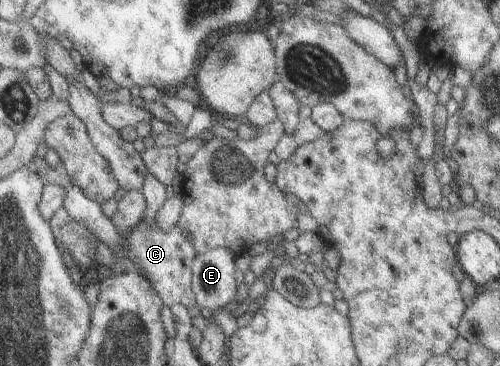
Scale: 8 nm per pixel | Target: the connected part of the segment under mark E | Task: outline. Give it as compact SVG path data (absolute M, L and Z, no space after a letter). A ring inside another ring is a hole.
M211 248L201 253L196 253L194 260L190 264L191 270L191 289L195 298L195 306L201 309L207 309L210 312L220 310L230 300L234 300L236 293L236 282L234 281L235 256L227 248Z

